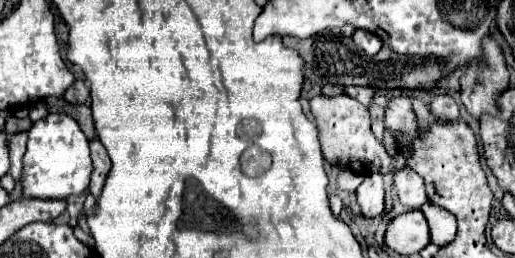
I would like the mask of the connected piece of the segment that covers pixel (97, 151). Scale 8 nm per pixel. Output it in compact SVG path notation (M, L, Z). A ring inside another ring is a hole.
M94 140L90 142L90 150L92 150L92 162L94 162L94 170L92 170L92 180L90 180L90 194L94 198L100 196L102 188L104 188L104 182L106 182L106 176L112 168L112 162L106 154L106 148L102 146L100 140Z

